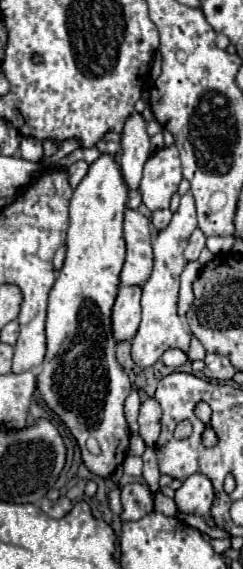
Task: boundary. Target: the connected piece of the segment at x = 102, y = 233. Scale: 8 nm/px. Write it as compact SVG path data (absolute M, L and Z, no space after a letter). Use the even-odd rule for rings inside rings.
M102 153L94 163L90 163L86 177L78 183L78 187L74 189L74 197L70 199L66 261L48 299L48 319L46 319L48 351L46 351L42 371L38 375L38 389L42 399L66 423L66 427L76 437L82 451L84 465L100 477L108 477L110 473L114 473L118 465L122 465L122 461L126 459L128 435L130 435L128 423L124 419L124 401L132 389L130 389L128 375L116 361L116 341L110 329L110 313L112 313L110 309L118 295L120 271L122 271L124 255L126 255L126 245L122 235L126 201L128 201L128 187L124 183L118 161L110 153ZM90 437L98 441L100 451L96 455L86 449L86 441Z

